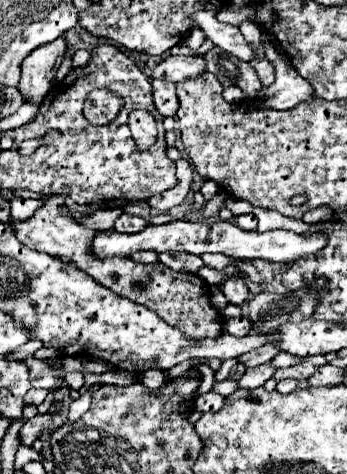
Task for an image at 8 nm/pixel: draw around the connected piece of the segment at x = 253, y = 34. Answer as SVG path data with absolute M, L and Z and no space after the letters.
M244 20L244 22L240 24L240 32L242 32L242 36L256 48L258 58L264 58L264 48L262 48L262 42L260 42L260 28L258 28L256 24L252 24L252 20L250 20L250 22Z

